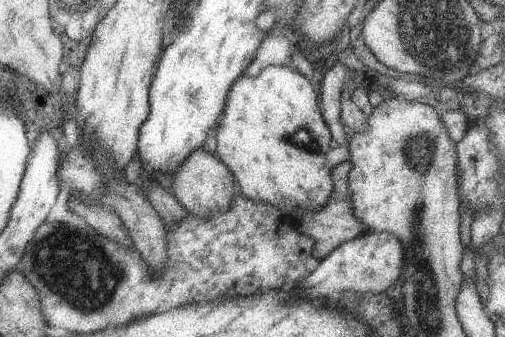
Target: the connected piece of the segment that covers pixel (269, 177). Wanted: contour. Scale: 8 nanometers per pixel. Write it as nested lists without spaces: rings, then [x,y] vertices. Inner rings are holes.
[[[268,65],[258,72],[258,76],[237,76],[228,89],[215,130],[215,154],[232,173],[238,194],[244,194],[244,198],[270,204],[287,219],[296,210],[314,212],[328,202],[333,184],[324,154],[333,146],[330,130],[322,120],[310,82],[289,65]]]

